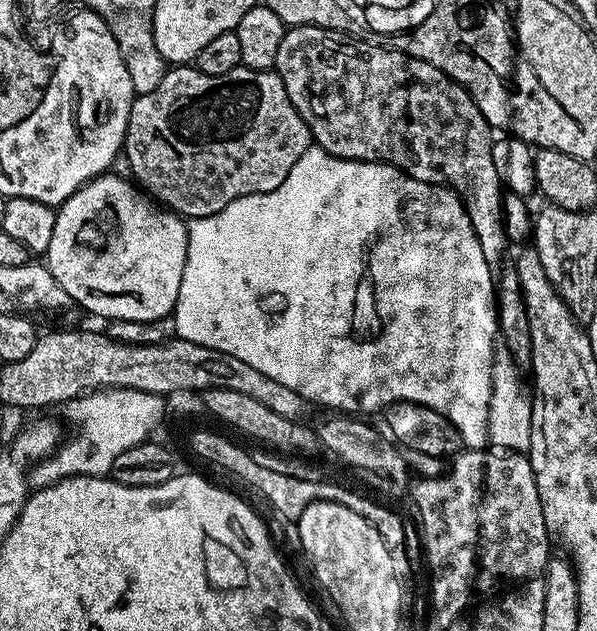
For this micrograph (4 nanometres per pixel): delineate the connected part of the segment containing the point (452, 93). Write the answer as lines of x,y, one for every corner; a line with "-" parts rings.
295,24
287,27
284,38
280,42
280,50
276,53
273,71
277,72
279,78
284,82
284,90
288,90
288,98
292,102
292,106
296,106
296,110
304,118
313,143
317,147
323,148
328,154
339,156
345,160
377,160
384,164
391,164
392,167
399,168
401,172
416,178
420,182
444,184
458,195
462,200
462,205
468,214
468,218
472,222
472,230
476,230
476,238
480,242
480,250
488,262
488,274
492,274
494,299
498,306
498,328
502,332
502,341
506,343
506,349
510,351
515,364
519,366
529,365
532,354
532,330
528,326
528,310
524,308
524,294
520,290
520,274
514,265
516,256
513,251
510,253
512,241
508,238
506,227
504,226
504,214
502,213
504,185
500,174
496,170
496,162
492,162
494,140
492,139
490,124
484,118
484,114
480,114
480,110
476,106
474,99
468,94
468,90
464,90
464,86
457,84
452,78
448,78
448,74
444,74
444,70
436,70
436,66
428,66
428,62
420,62
420,58
412,58
403,52
396,52
389,46
381,48
378,44
365,44
362,40
345,40
344,37
338,35
342,34
328,28
317,28
311,24

